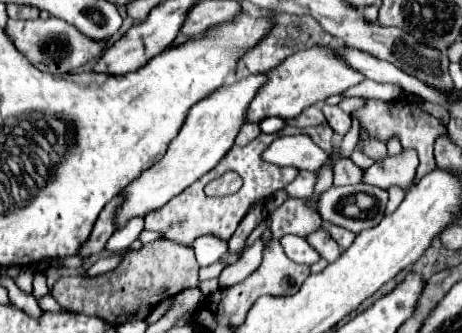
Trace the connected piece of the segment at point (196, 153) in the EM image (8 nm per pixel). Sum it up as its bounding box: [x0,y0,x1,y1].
[117,72,267,226]

